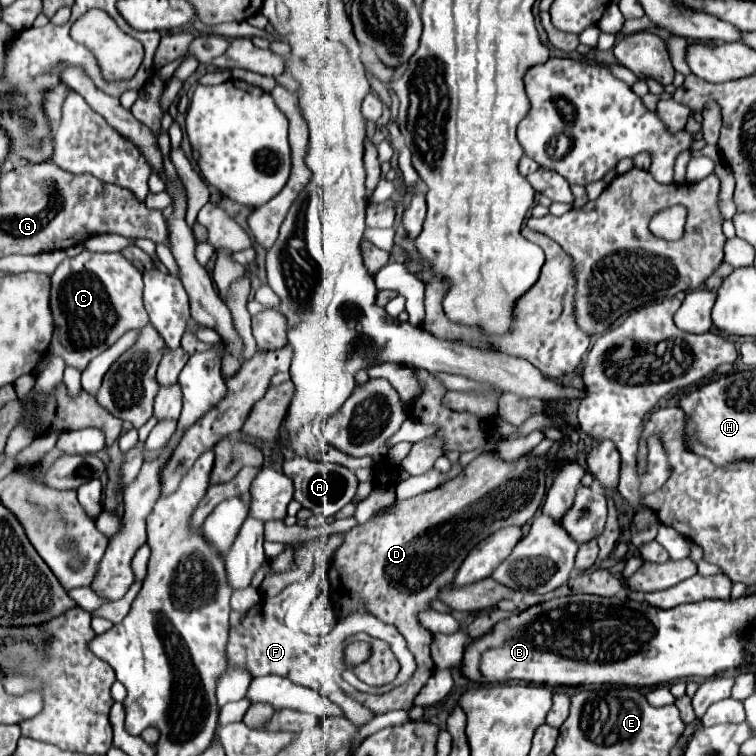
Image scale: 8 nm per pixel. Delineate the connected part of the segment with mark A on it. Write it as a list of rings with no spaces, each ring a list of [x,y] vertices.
[[[300,456],[284,460],[282,472],[294,482],[294,500],[324,518],[334,516],[340,508],[350,504],[352,500],[342,500],[342,496],[354,494],[354,490],[358,486],[358,480],[352,476],[352,472],[348,468],[338,466],[338,464],[324,464],[324,462],[316,462],[316,460],[308,460],[308,458],[300,458]]]

